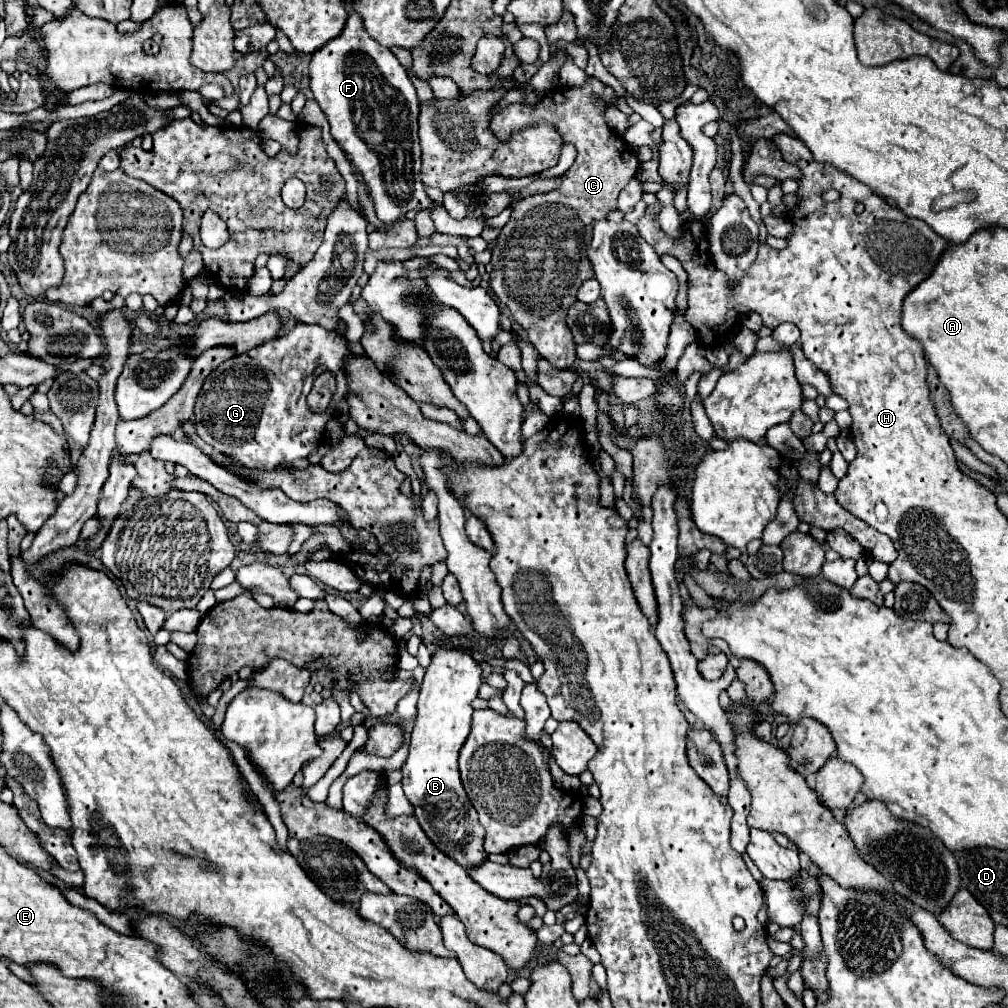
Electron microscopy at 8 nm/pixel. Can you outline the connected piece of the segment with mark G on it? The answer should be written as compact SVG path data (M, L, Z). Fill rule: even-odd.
M296 324L294 330L222 362L210 372L196 398L194 416L198 436L246 468L274 470L282 460L306 458L324 440L326 422L334 418L334 406L344 400L346 376L342 374L342 362L348 356L346 340L336 332L322 326ZM322 372L334 374L336 394L328 410L316 414L306 404L304 382Z

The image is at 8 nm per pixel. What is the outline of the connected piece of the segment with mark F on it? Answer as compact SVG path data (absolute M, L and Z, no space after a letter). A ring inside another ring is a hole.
M350 14L346 30L334 42L328 42L318 54L312 54L310 62L310 90L324 110L330 122L330 134L344 150L346 158L352 162L354 172L358 172L366 184L366 190L374 202L374 212L384 224L400 220L408 210L430 208L432 200L426 196L420 180L420 142L418 142L418 96L416 88L400 66L398 58L378 46L364 30L358 14Z

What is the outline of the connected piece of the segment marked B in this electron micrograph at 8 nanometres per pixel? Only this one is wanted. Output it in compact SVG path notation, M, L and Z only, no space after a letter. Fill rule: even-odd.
M436 648L432 664L422 680L410 754L402 766L404 792L414 806L416 820L432 844L446 856L454 858L464 870L470 870L488 858L484 850L486 830L480 826L472 802L468 802L458 772L458 752L470 732L470 702L478 696L478 688L482 684L480 672L480 664L468 654L466 648Z

